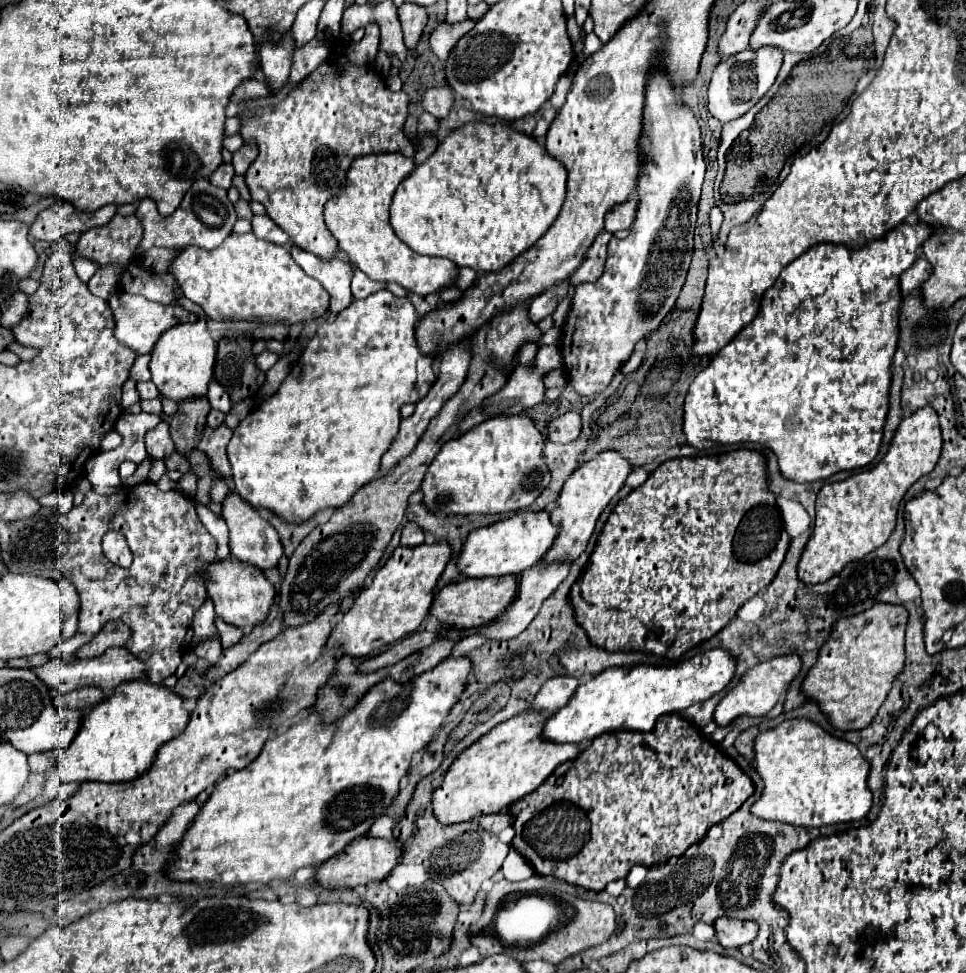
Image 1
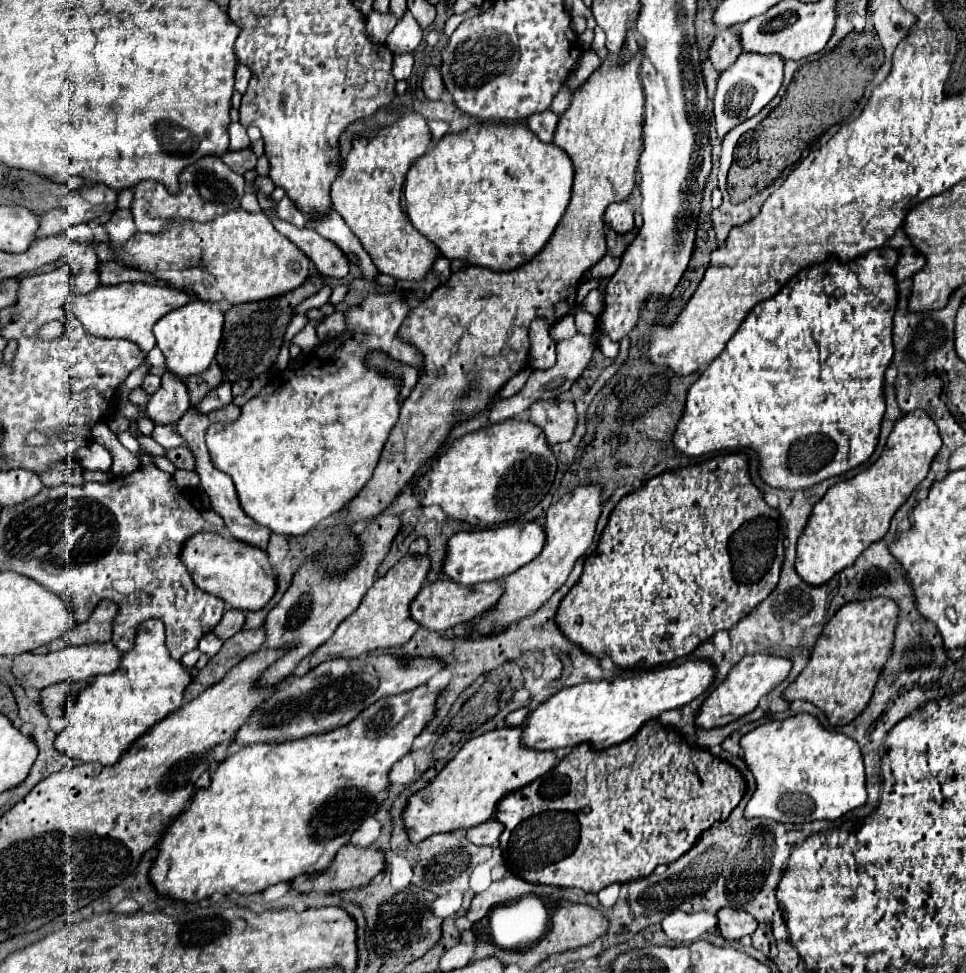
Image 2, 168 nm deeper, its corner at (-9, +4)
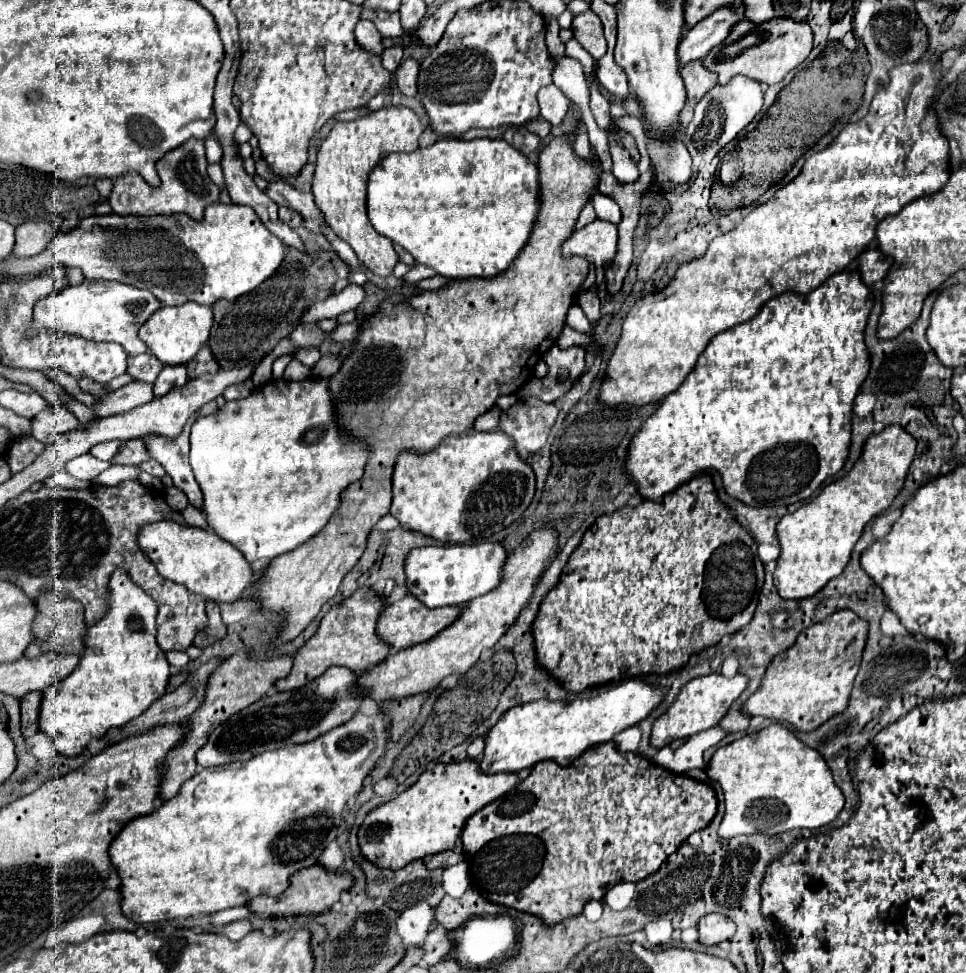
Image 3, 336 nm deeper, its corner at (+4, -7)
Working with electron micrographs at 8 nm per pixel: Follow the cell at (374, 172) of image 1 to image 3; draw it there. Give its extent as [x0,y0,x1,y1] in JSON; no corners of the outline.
[312,106,422,276]

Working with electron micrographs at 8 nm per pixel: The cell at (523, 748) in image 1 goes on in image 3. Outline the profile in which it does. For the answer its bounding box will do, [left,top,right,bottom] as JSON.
[358,760,518,870]

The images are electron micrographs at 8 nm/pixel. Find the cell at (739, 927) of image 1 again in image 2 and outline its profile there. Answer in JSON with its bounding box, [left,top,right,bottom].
[717,909,757,939]

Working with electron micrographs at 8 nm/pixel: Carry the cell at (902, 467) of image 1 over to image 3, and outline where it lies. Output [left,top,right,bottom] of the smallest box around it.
[774,426,916,600]

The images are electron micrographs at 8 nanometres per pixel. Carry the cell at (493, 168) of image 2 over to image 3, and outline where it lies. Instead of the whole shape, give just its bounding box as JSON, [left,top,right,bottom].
[366,138,540,278]

